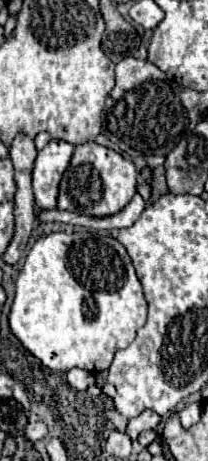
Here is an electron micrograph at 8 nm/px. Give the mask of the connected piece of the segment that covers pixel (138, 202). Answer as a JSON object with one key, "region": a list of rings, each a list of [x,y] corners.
{"region":[[[136,193],[132,201],[118,213],[108,215],[108,217],[90,217],[90,215],[78,215],[74,211],[64,211],[64,223],[72,225],[82,225],[82,227],[92,227],[92,229],[124,229],[130,227],[144,211],[144,199]]]}

